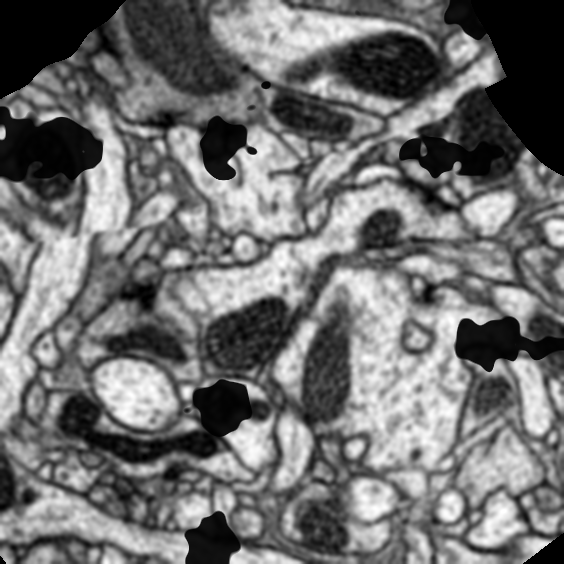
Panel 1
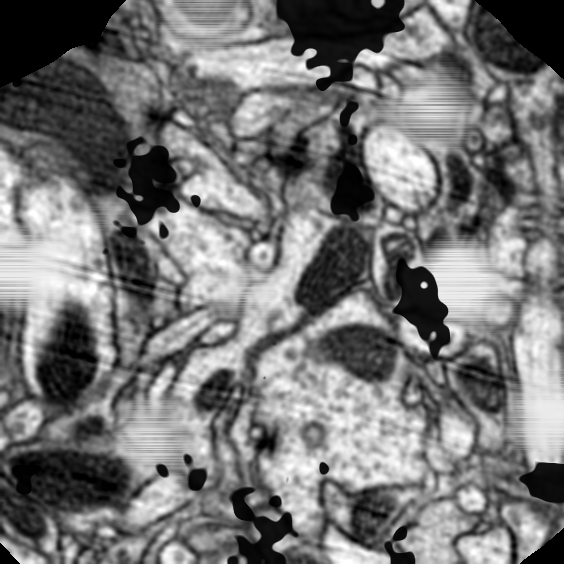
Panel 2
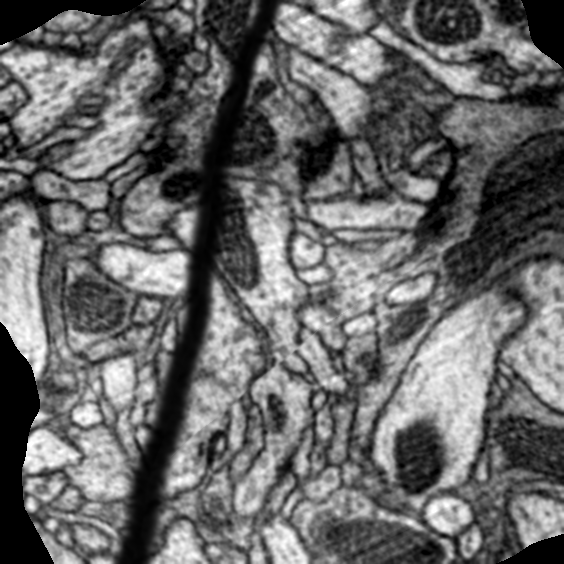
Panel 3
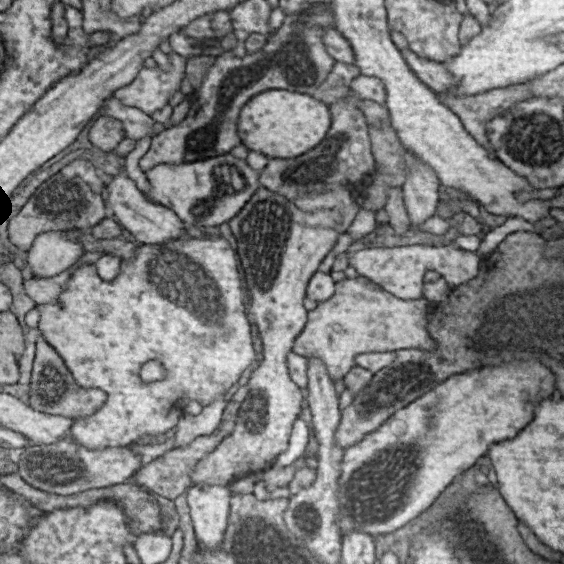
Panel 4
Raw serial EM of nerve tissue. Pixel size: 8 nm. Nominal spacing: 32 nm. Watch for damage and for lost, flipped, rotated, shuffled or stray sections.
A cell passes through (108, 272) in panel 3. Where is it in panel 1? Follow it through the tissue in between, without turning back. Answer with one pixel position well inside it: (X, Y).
(297, 440)

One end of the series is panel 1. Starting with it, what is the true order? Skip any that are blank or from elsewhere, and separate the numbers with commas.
1, 4, 2, 3

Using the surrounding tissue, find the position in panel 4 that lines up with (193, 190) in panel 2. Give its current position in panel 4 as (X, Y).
(410, 288)

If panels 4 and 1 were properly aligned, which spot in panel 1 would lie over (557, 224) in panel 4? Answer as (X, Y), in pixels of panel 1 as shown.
(93, 88)

